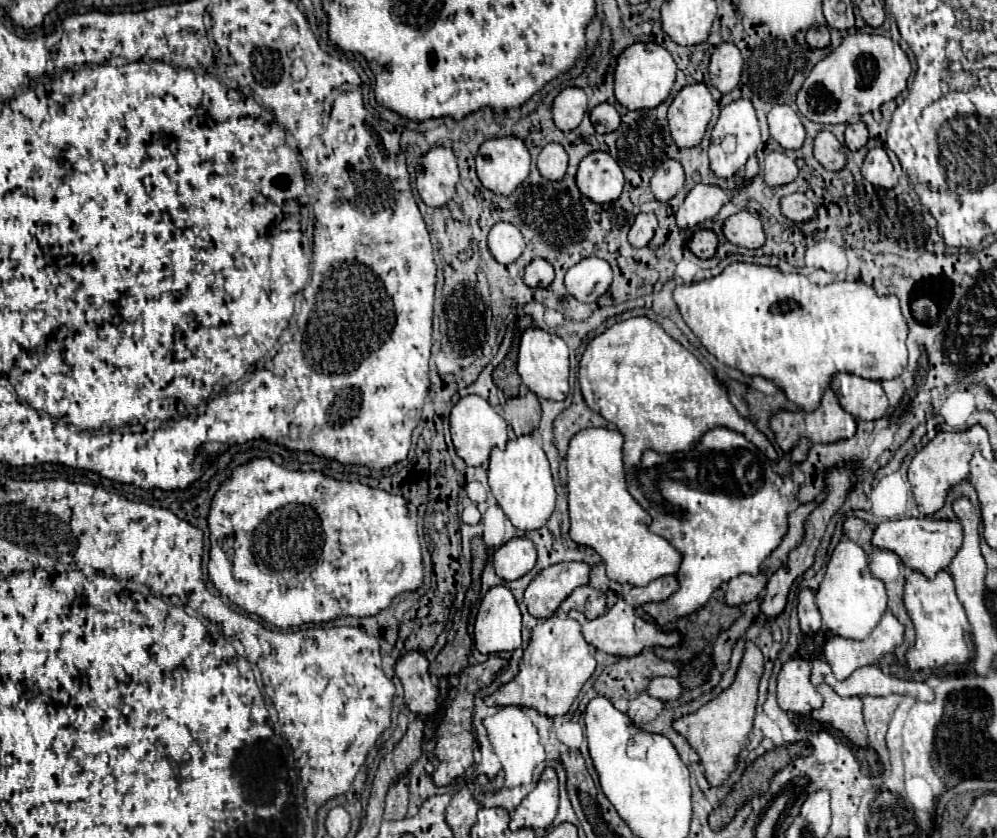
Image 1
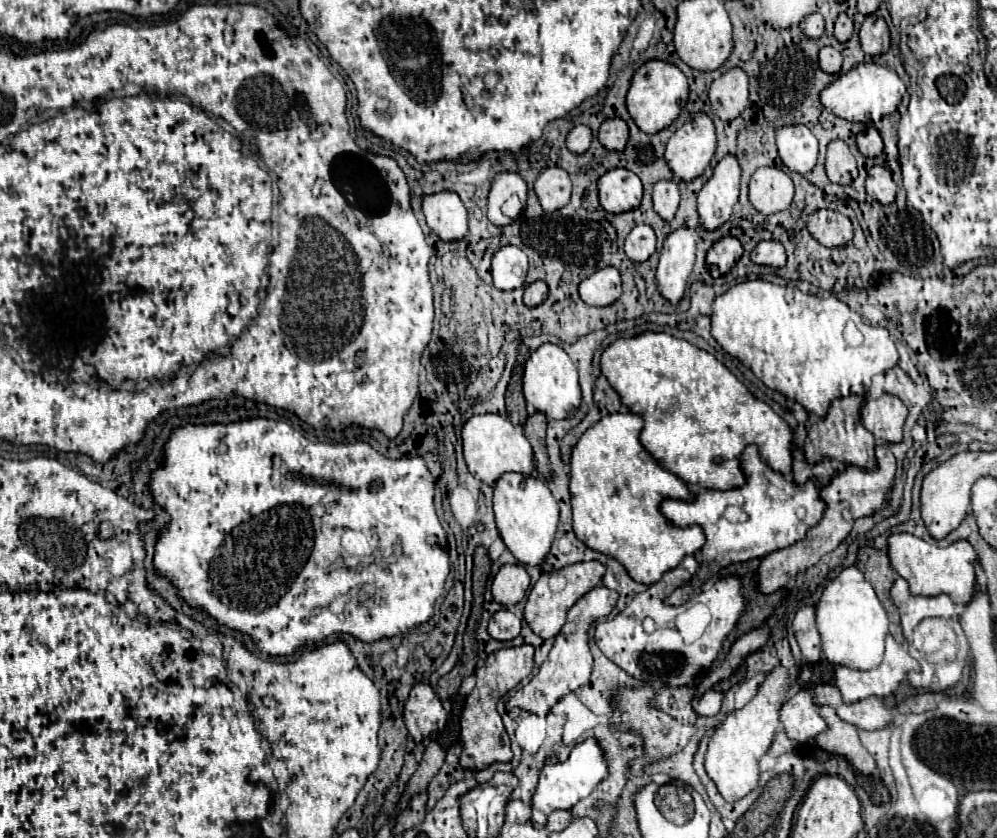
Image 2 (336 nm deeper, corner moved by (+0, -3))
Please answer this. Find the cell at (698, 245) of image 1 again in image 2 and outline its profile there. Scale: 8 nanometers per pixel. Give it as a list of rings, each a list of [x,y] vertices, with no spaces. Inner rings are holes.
[[[722,237],[718,243],[712,245],[712,249],[708,251],[708,257],[706,257],[706,267],[708,267],[710,275],[712,277],[726,275],[736,265],[736,261],[742,257],[742,253],[744,253],[744,249],[738,239]]]

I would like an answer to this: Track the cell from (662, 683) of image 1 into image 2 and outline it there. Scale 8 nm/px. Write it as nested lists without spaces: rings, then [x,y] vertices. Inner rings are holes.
[[[710,689],[710,691],[706,691],[698,701],[694,701],[692,707],[694,707],[694,711],[696,711],[698,715],[704,715],[704,717],[716,715],[716,713],[720,711],[720,707],[722,707],[722,693]]]

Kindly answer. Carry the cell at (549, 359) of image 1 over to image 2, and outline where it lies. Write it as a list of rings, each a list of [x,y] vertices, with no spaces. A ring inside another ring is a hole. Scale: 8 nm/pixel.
[[[544,343],[538,351],[532,351],[524,367],[524,397],[530,407],[544,413],[548,419],[570,419],[580,407],[582,393],[578,385],[578,371],[566,351],[560,345]]]

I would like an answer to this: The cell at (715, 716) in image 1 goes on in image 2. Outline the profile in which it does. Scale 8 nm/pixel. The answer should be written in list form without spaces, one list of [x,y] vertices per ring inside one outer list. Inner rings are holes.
[[[776,667],[764,679],[756,697],[750,703],[746,703],[742,709],[732,711],[710,737],[706,753],[706,771],[726,801],[738,801],[758,787],[760,781],[758,763],[762,755],[768,753],[774,741],[776,727],[780,725],[780,707],[786,701],[788,689],[790,689],[788,669]]]

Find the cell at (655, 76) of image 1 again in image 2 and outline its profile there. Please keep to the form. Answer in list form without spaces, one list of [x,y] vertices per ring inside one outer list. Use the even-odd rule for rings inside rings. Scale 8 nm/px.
[[[648,61],[646,65],[642,65],[634,73],[632,85],[626,97],[630,117],[644,133],[658,133],[670,127],[676,121],[676,117],[682,113],[682,109],[686,107],[686,101],[688,101],[686,75],[676,65],[664,63],[664,61]]]

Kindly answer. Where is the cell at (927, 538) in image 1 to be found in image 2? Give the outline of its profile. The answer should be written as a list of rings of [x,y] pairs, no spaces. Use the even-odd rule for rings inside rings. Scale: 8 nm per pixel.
[[[896,533],[888,541],[888,555],[892,567],[910,583],[912,595],[950,595],[956,605],[968,605],[976,589],[978,555],[968,541],[956,541],[948,547],[930,545],[910,533]]]

